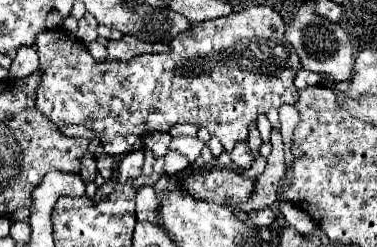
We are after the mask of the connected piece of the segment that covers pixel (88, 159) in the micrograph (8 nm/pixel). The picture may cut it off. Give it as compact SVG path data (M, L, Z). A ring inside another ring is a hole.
M85 152L85 154L83 154L79 174L81 174L81 178L83 178L85 182L93 182L93 180L95 180L97 168L95 168L95 156L93 156L91 152Z

